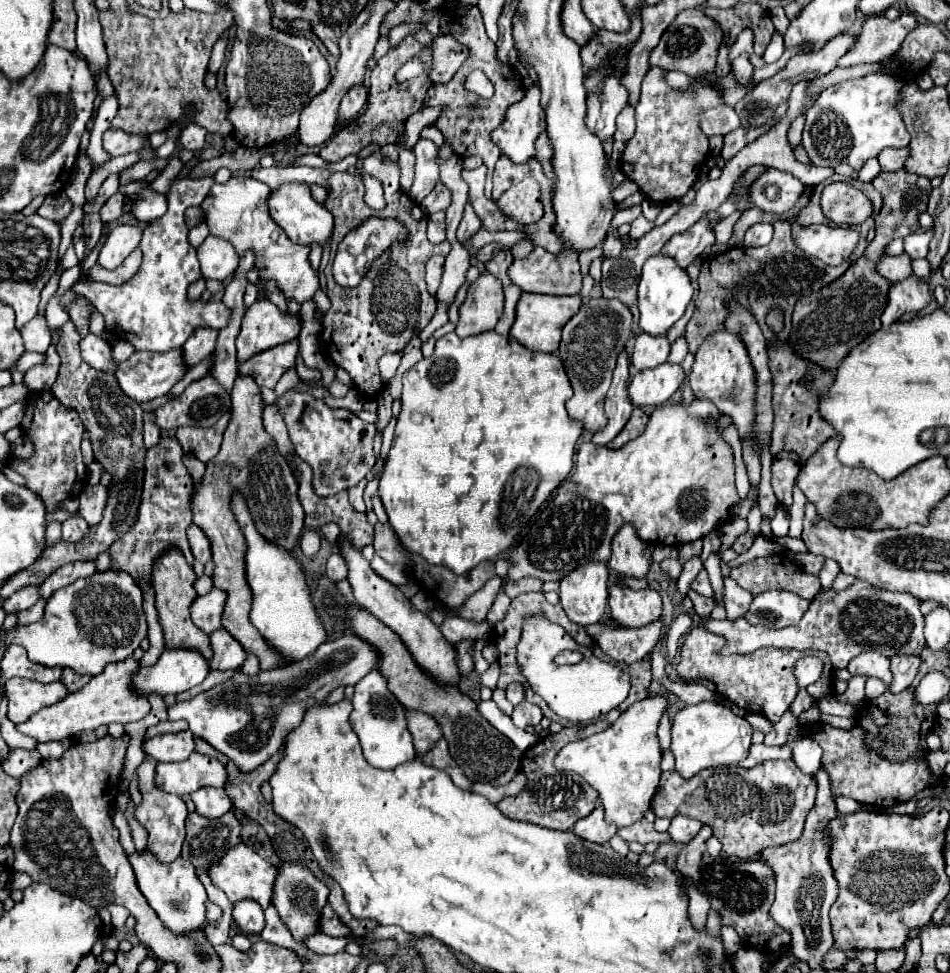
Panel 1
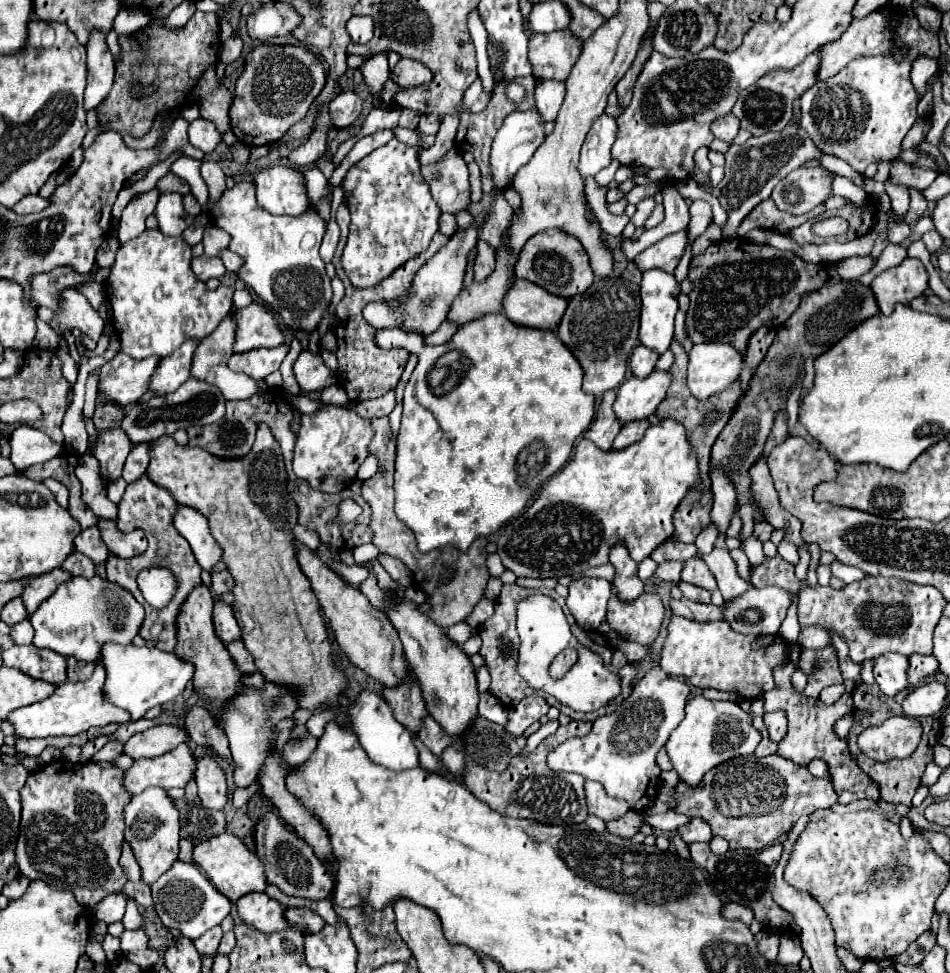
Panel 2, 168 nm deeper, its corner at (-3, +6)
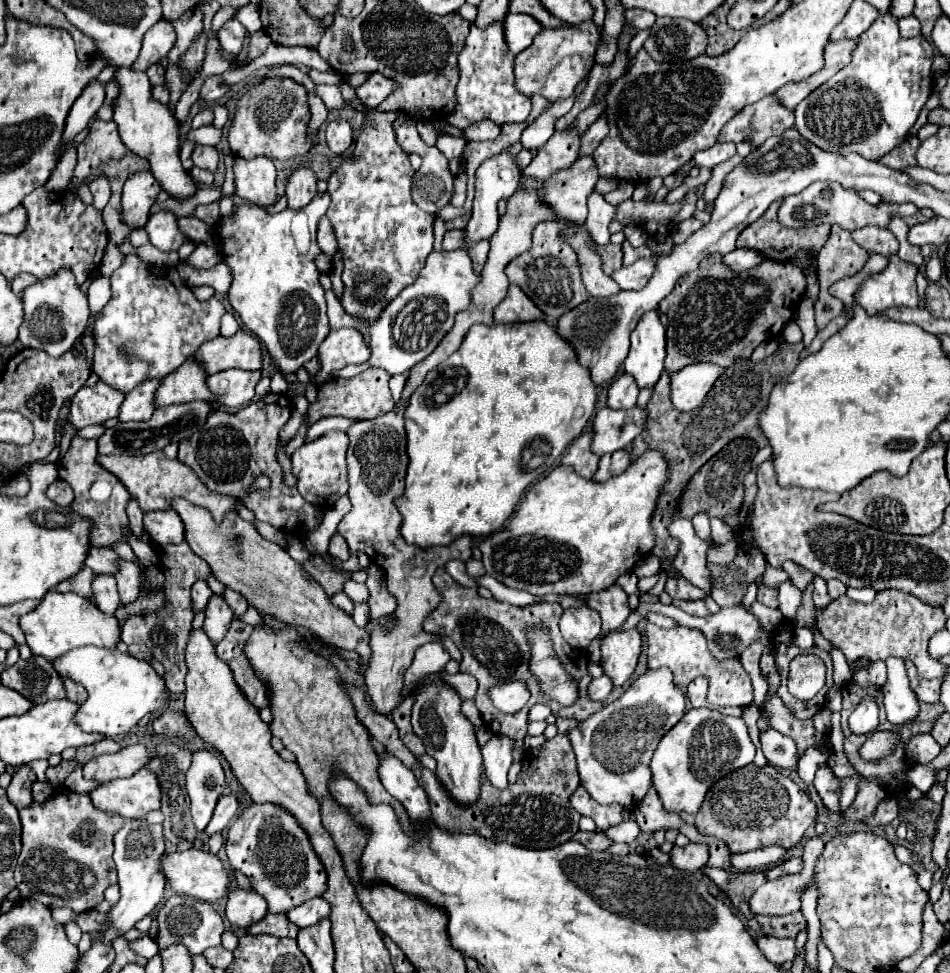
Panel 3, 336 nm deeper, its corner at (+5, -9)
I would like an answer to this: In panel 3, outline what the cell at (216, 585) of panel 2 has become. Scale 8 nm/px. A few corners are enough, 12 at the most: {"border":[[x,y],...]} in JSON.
{"border":[[226,588],[222,596],[236,616],[248,610],[240,592]]}

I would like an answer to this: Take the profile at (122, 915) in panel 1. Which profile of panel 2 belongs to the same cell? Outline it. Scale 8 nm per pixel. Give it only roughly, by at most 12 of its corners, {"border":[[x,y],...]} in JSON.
{"border":[[128,899],[122,923],[140,929],[142,915],[134,899]]}

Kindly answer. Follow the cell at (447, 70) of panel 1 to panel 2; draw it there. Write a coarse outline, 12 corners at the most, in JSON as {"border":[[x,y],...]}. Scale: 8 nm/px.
{"border":[[400,59],[392,77],[402,87],[432,81],[432,71],[416,59]]}

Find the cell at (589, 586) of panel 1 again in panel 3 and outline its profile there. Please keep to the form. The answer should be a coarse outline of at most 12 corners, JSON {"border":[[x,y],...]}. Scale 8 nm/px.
{"border":[[588,606],[568,608],[560,630],[572,648],[586,650],[600,634]]}

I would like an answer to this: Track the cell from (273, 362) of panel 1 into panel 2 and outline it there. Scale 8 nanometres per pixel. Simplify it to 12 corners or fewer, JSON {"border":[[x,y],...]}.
{"border":[[288,345],[234,353],[232,371],[256,381],[278,371]]}

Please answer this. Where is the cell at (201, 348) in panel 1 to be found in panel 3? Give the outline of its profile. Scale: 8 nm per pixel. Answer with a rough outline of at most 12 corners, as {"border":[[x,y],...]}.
{"border":[[146,380],[126,394],[118,422],[150,420],[160,380]]}

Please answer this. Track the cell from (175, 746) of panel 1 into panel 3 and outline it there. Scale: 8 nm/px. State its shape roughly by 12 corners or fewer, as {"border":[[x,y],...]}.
{"border":[[146,746],[94,756],[86,780],[128,778],[150,760]]}

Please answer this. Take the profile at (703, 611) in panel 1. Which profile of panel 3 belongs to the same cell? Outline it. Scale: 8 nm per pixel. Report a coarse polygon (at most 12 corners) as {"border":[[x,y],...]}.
{"border":[[674,600],[672,604],[692,616],[710,614],[704,600]]}

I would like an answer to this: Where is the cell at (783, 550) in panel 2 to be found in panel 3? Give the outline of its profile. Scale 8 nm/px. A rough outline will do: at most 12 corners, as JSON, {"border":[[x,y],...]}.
{"border":[[784,582],[778,588],[778,610],[794,618],[802,592]]}

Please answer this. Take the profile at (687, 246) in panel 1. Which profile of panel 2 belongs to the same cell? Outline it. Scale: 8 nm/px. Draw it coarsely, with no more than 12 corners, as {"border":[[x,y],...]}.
{"border":[[688,231],[672,233],[636,257],[640,271],[672,273],[686,247]]}

